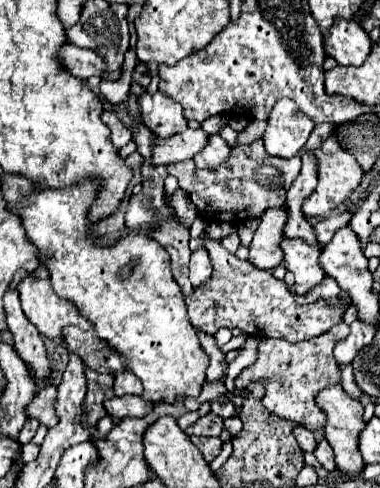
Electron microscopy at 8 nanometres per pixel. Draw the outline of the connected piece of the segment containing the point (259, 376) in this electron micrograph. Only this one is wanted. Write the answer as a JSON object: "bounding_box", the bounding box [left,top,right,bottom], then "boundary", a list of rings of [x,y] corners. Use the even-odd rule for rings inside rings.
{"bounding_box":[236,321,349,430],"boundary":[[[340,321],[332,327],[330,332],[316,336],[314,340],[304,340],[304,342],[286,342],[286,340],[274,340],[274,338],[262,338],[258,346],[258,360],[256,364],[248,366],[242,370],[242,374],[236,378],[236,388],[246,388],[246,384],[254,380],[264,380],[266,382],[266,396],[262,404],[276,416],[300,422],[308,430],[320,430],[326,422],[324,412],[316,406],[314,398],[320,390],[340,384],[338,378],[338,362],[332,356],[332,350],[340,336],[348,336],[349,326]]]}

